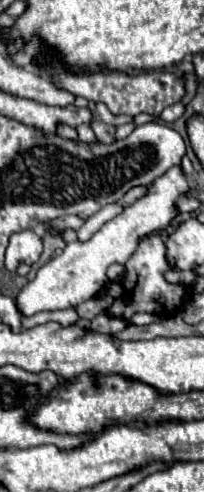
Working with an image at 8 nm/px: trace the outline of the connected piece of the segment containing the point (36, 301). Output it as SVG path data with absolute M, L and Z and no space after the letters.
M180 166L168 170L168 174L160 176L156 182L150 184L150 192L136 200L134 204L126 206L120 216L106 222L88 242L72 242L54 256L48 264L44 264L34 280L30 280L16 296L16 308L24 318L34 316L38 312L52 312L52 310L66 310L74 308L88 298L94 298L102 288L110 282L106 275L106 268L114 262L124 264L134 250L138 248L138 238L150 234L154 230L170 226L170 220L176 216L176 202L180 196L188 192L188 182Z

